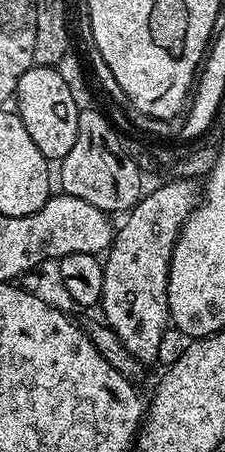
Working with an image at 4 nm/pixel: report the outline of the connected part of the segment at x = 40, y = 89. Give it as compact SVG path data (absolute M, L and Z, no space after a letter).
M30 67L24 77L20 77L16 92L16 110L24 121L24 129L28 129L36 149L44 153L47 161L60 161L72 149L76 141L76 125L78 124L78 109L72 99L71 90L56 67Z

